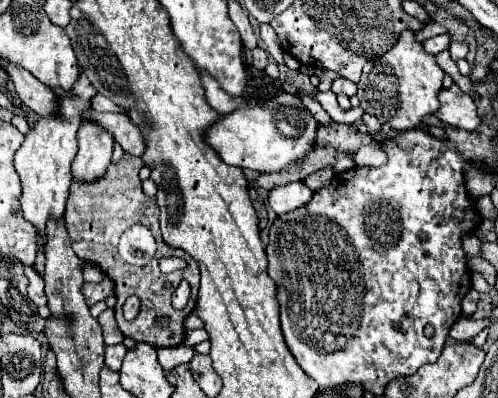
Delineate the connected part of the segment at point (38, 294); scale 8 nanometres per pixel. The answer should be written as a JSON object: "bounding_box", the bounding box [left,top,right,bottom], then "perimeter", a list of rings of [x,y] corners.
{"bounding_box":[26,269,46,305],"perimeter":[[[28,269],[26,271],[28,275],[28,297],[34,301],[34,305],[46,305],[46,295],[44,295],[44,279],[34,271],[34,269]]]}

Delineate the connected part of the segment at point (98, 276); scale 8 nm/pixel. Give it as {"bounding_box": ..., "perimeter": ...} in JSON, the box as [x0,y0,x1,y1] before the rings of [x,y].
{"bounding_box":[82,263,104,283],"perimeter":[[[84,263],[82,273],[84,273],[84,281],[90,281],[90,283],[100,283],[104,279],[104,271],[94,263]]]}

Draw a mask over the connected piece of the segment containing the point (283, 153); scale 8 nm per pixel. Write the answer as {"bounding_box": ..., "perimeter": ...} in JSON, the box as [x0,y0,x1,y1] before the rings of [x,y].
{"bounding_box":[206,93,318,173],"perimeter":[[[282,93],[266,101],[262,107],[240,107],[230,115],[224,115],[206,131],[206,143],[210,143],[228,165],[258,173],[278,173],[286,165],[302,161],[314,151],[316,131],[318,123],[302,101],[290,93]]]}

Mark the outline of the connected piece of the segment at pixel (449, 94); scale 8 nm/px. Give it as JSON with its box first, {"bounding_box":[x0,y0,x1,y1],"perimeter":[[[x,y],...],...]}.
{"bounding_box":[436,85,482,131],"perimeter":[[[458,85],[442,89],[438,99],[440,99],[440,111],[436,111],[436,117],[440,121],[466,131],[476,131],[480,127],[482,121],[478,117],[474,99],[466,95]]]}

